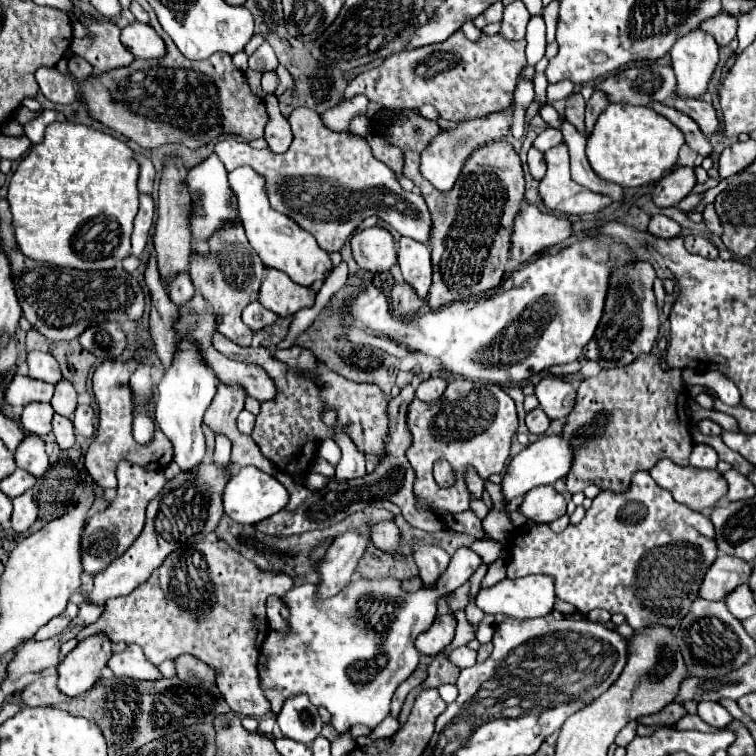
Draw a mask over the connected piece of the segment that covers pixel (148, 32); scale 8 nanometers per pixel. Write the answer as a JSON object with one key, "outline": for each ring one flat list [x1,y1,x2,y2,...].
{"outline":[[137,20,121,30,121,42,135,58,161,58,165,54,165,44,159,34,149,24]]}

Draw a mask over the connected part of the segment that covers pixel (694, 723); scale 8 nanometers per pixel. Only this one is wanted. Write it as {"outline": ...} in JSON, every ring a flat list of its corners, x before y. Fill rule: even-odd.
{"outline":[[685,716,683,720,679,720,679,722,675,724,675,728,677,728,677,730,689,730,689,728,693,728,693,730,699,730,699,732,715,730,715,728,707,726,699,716]]}

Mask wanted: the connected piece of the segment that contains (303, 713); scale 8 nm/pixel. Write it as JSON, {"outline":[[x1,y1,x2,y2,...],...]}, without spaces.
{"outline":[[303,694,283,704,283,710,277,716,277,724,283,736,293,738,303,744,313,742,321,734,321,728,323,728,317,708,311,706,311,702,307,702,307,696]]}

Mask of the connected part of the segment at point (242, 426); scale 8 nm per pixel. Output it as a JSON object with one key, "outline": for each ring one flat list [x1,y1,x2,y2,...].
{"outline":[[243,410,243,412,239,414,239,418,237,418,237,428,239,428,239,432,243,432,243,434,251,434,253,424,255,424,255,416,253,416,251,412]]}

